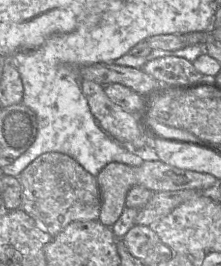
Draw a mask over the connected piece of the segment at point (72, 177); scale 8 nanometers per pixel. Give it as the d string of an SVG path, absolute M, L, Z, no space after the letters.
M60 152L43 153L18 176L22 186L21 209L52 237L73 221L97 221L101 194L96 178L72 157Z

